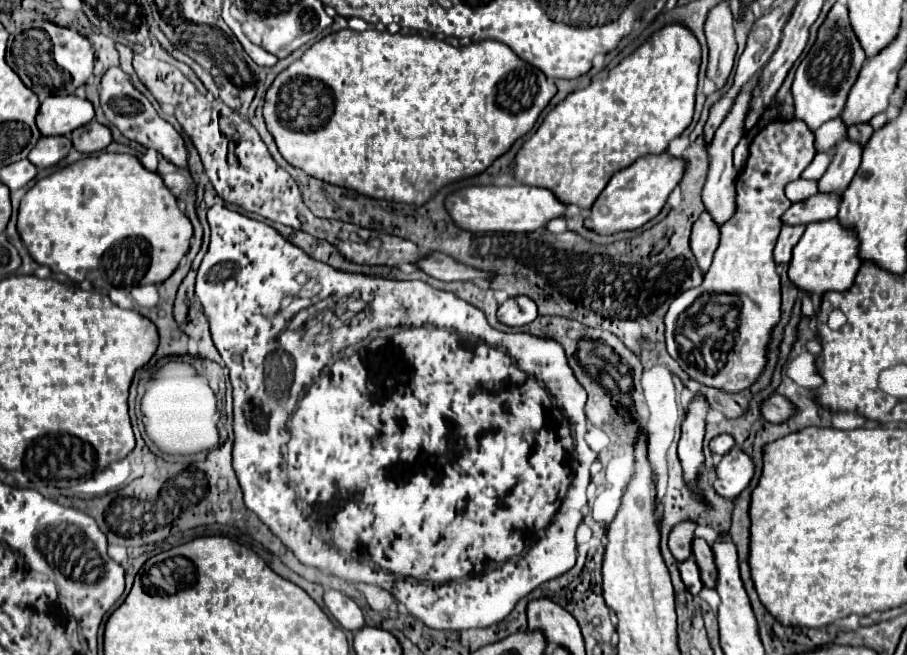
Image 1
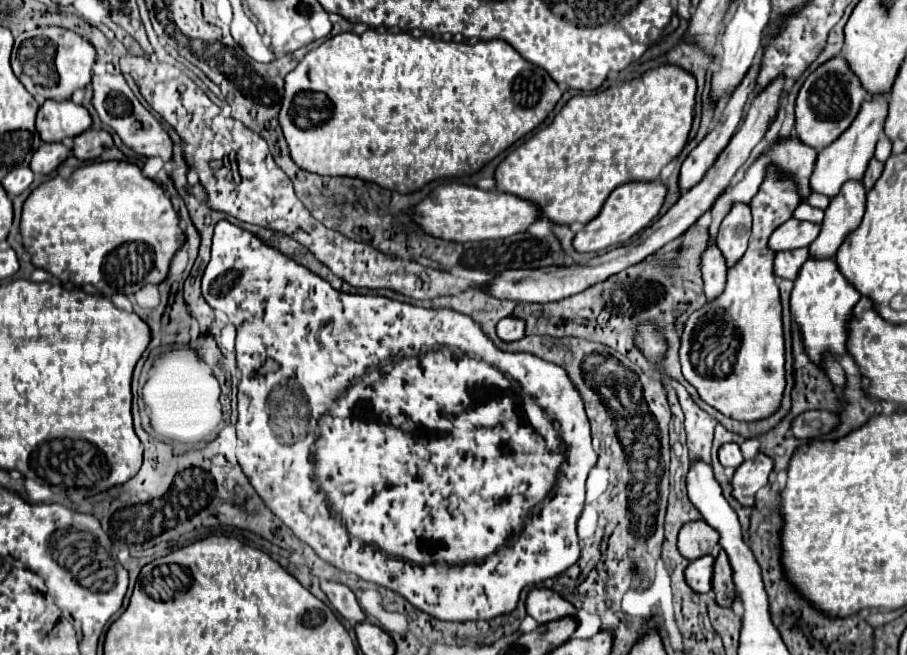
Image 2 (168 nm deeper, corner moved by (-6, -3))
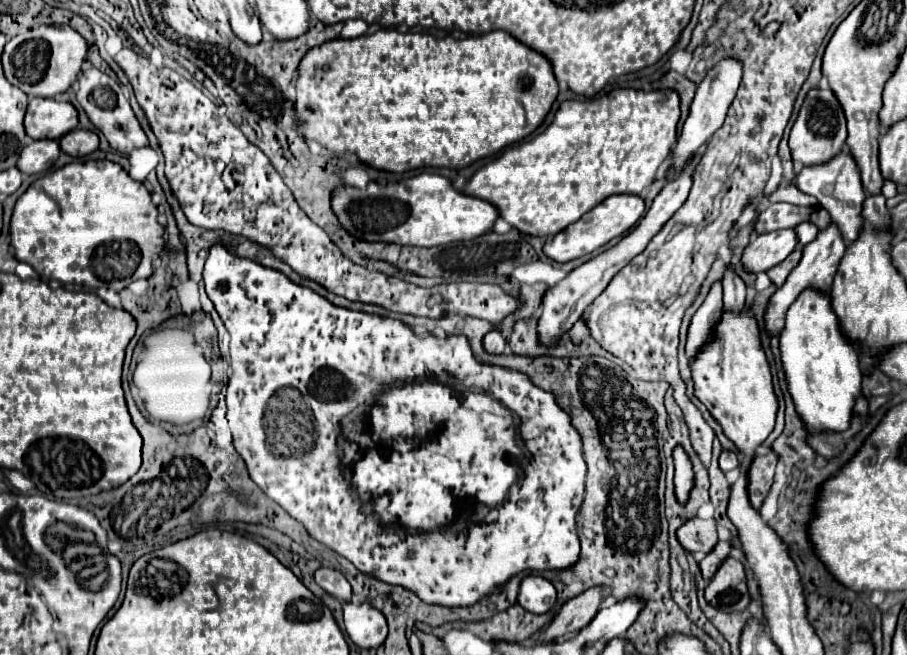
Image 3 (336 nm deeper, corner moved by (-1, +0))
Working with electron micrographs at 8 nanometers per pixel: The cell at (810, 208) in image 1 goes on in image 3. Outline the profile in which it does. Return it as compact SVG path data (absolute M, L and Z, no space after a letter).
M781 229L777 233L759 235L751 241L743 253L743 265L751 273L767 271L769 267L781 263L797 247L795 229Z

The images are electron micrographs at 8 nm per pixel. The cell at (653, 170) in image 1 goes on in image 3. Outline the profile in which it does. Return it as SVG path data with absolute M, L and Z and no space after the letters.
M627 193L611 195L601 205L597 205L593 211L585 213L577 223L569 225L561 233L557 233L551 241L547 241L545 247L543 247L543 251L545 251L547 257L551 257L551 259L555 259L559 263L565 263L565 261L571 261L575 257L593 253L599 247L603 247L605 243L609 243L611 239L615 239L615 237L623 235L625 231L629 231L643 217L643 213L645 213L645 201L643 201L643 197L627 195Z

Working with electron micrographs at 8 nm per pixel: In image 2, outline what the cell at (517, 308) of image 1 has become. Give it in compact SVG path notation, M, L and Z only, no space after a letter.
M508 316L504 320L498 322L496 326L496 334L500 340L504 342L514 342L524 338L524 328L522 328L522 320L514 320L514 316Z

